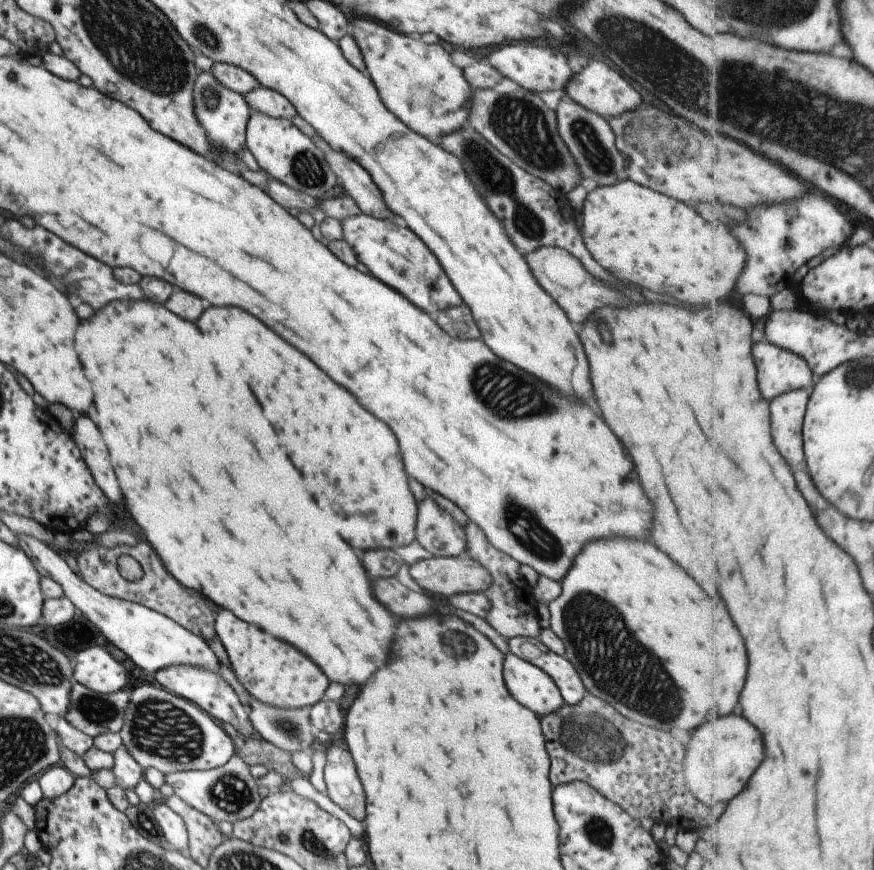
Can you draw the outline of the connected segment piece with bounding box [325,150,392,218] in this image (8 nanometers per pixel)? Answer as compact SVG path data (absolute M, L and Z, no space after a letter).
M332 150L332 152L326 152L325 156L332 172L336 174L338 181L342 182L342 188L355 200L362 213L374 218L392 216L382 200L380 190L374 186L370 174L364 172L362 166L358 166L342 152Z

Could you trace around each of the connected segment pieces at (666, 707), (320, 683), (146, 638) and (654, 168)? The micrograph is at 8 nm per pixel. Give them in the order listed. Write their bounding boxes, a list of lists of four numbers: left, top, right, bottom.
[[546,538,750,734],[215,609,328,708],[15,535,226,676],[608,106,806,209]]

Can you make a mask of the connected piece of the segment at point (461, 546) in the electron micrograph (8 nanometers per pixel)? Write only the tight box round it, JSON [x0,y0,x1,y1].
[415,495,466,557]

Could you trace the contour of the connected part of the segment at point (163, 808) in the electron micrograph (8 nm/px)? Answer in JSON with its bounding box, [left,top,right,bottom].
[152,803,189,853]

